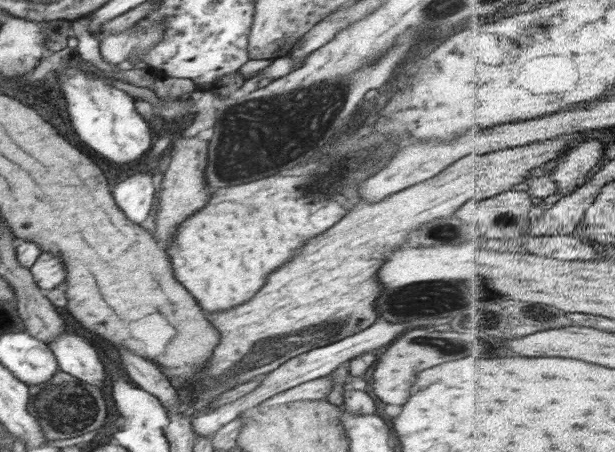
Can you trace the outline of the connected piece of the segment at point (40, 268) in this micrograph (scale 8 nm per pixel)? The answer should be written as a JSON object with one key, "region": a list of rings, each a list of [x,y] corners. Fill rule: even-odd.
{"region":[[[42,252],[29,270],[37,287],[45,293],[58,288],[66,280],[66,266],[62,258],[48,252]]]}

